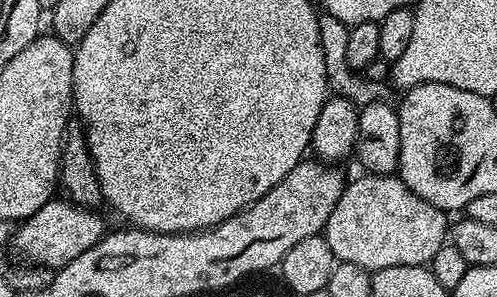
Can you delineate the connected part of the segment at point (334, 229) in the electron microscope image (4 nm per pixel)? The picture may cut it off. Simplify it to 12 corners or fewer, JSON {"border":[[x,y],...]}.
{"border":[[402,179],[348,181],[325,237],[372,272],[425,266],[448,215]]}

